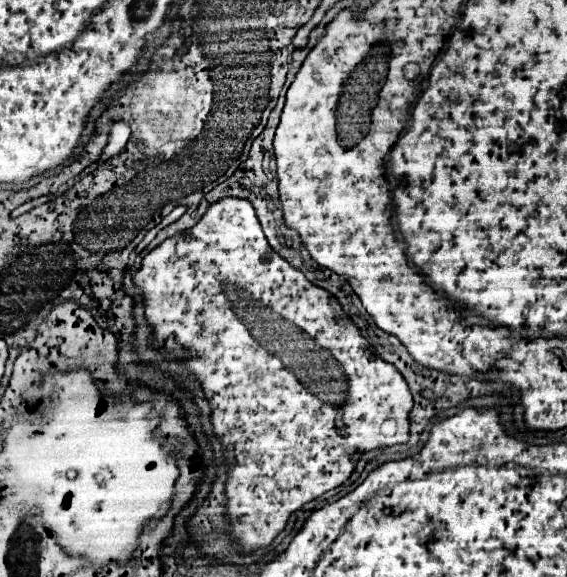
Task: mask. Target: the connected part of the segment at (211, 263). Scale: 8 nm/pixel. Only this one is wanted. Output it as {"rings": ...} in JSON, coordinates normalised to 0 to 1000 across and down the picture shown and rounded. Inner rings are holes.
{"rings":[[[393,343],[383,354],[372,354],[369,364],[362,367],[362,374],[337,399],[309,406],[305,412],[295,412],[284,426],[266,433],[252,447],[252,461],[235,475],[235,489],[238,489],[238,496],[245,496],[252,503],[256,527],[263,527],[263,548],[270,548],[270,555],[277,555],[277,562],[291,562],[291,548],[333,548],[333,555],[298,555],[298,568],[305,568],[305,575],[298,575],[298,582],[309,582],[323,603],[347,614],[347,620],[319,627],[319,631],[326,631],[333,641],[340,641],[347,659],[358,666],[358,679],[376,704],[379,752],[386,756],[393,776],[400,780],[400,801],[404,801],[400,804],[404,808],[400,894],[404,894],[404,901],[411,901],[407,925],[411,925],[414,939],[422,943],[422,950],[446,953],[446,950],[471,946],[503,915],[506,898],[520,884],[527,884],[534,873],[549,870],[552,863],[566,860],[570,853],[601,842],[619,825],[619,818],[626,811],[626,801],[623,801],[626,787],[651,783],[658,776],[714,769],[721,763],[721,714],[728,707],[728,690],[718,672],[718,662],[700,645],[700,638],[693,638],[693,631],[683,631],[665,614],[658,614],[651,593],[633,579],[633,568],[626,568],[626,562],[619,555],[612,555],[608,541],[601,537],[601,530],[594,523],[587,527],[577,503],[549,492],[524,464],[517,464],[510,454],[503,454],[474,426],[443,350],[422,347],[422,343]],[[605,645],[608,645],[608,652],[616,652],[616,714],[623,714],[623,728],[601,728],[605,714],[598,714],[598,707],[612,686],[612,662],[605,659]]]}

